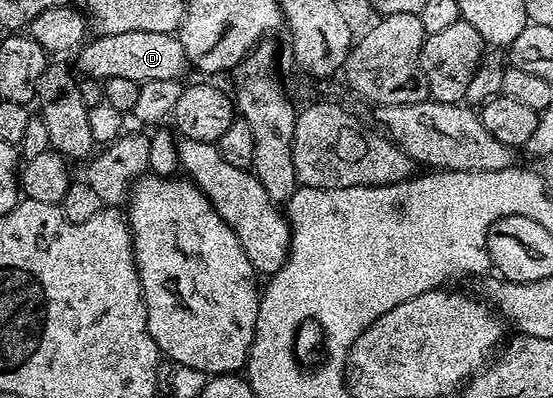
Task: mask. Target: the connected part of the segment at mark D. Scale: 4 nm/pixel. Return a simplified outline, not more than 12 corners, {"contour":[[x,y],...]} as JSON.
{"contour":[[173,33],[90,38],[80,74],[184,80],[191,64]]}

